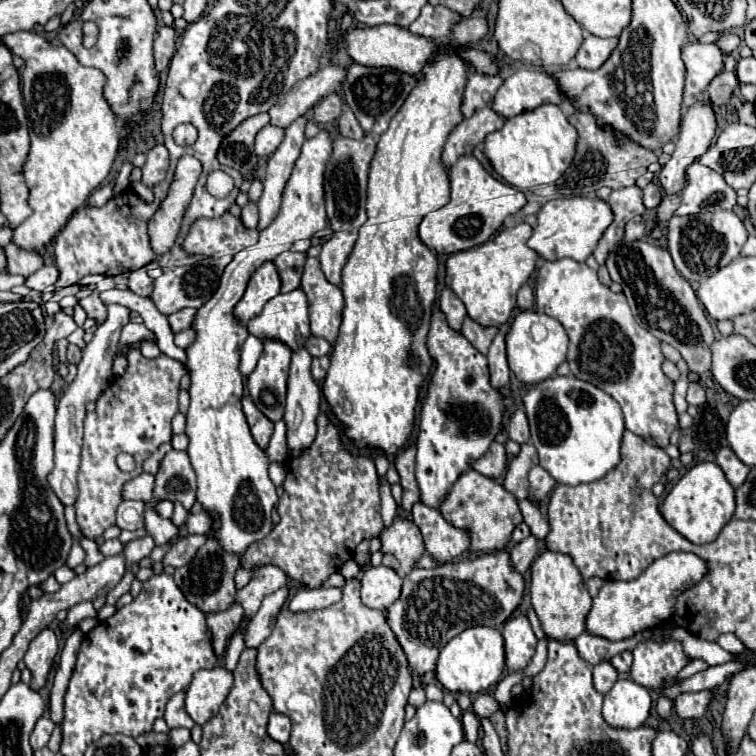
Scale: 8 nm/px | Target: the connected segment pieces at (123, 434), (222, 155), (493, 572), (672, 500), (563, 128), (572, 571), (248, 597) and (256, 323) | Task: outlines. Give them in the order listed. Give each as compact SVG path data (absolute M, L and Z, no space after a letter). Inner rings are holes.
M137 348L127 350L127 370L123 376L115 378L113 384L99 396L97 408L87 414L85 418L85 436L83 436L83 452L81 452L81 466L79 466L79 496L75 502L77 510L77 524L87 538L99 538L109 526L115 524L115 510L123 502L123 486L143 472L143 462L165 442L171 442L171 420L179 410L179 380L187 374L187 366L169 358L167 354L159 354L157 358L145 358ZM119 452L127 452L135 458L133 472L121 472L115 464Z
M267 114L251 116L249 120L241 122L223 142L219 152L219 162L223 166L235 168L241 172L245 180L253 180L257 174L257 154L255 154L255 136L257 132L269 124Z
M507 550L487 552L475 560L443 564L431 570L413 568L405 580L399 600L387 610L387 622L401 644L409 666L417 674L435 670L443 644L471 626L503 626L525 596L525 576L515 570Z
M701 462L689 468L661 504L661 514L671 528L693 544L707 544L717 538L721 528L735 512L735 490L715 462Z
M543 104L535 110L507 118L503 128L485 138L485 156L493 170L511 186L527 190L539 184L551 184L569 168L577 146L577 130L557 104Z
M551 550L543 552L531 566L529 596L531 596L533 610L539 616L541 628L547 638L561 640L561 642L573 642L577 640L577 636L585 632L585 620L591 610L591 596L573 560L569 560L569 556L551 552Z
M273 564L261 566L253 574L251 582L243 590L237 590L237 604L245 608L245 616L253 616L259 610L263 598L277 592L285 584L287 584L287 574L279 566Z
M299 288L289 294L277 294L265 304L259 316L249 320L247 328L249 334L263 342L279 340L293 352L301 350L311 336L305 292Z

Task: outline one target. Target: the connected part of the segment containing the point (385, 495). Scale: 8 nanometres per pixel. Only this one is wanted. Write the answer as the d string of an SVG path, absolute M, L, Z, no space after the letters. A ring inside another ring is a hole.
M381 480L381 514L385 520L385 528L389 528L393 524L393 520L397 518L397 504L391 496L391 488L389 488L387 480Z

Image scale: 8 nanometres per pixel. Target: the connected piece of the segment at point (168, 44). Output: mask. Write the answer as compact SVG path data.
M161 26L157 30L157 38L155 38L155 68L157 72L165 72L169 68L169 62L175 54L175 28L173 26Z

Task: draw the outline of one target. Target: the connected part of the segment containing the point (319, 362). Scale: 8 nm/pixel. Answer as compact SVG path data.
M321 356L321 358L313 358L313 368L311 374L315 380L323 380L325 374L329 370L329 356Z

